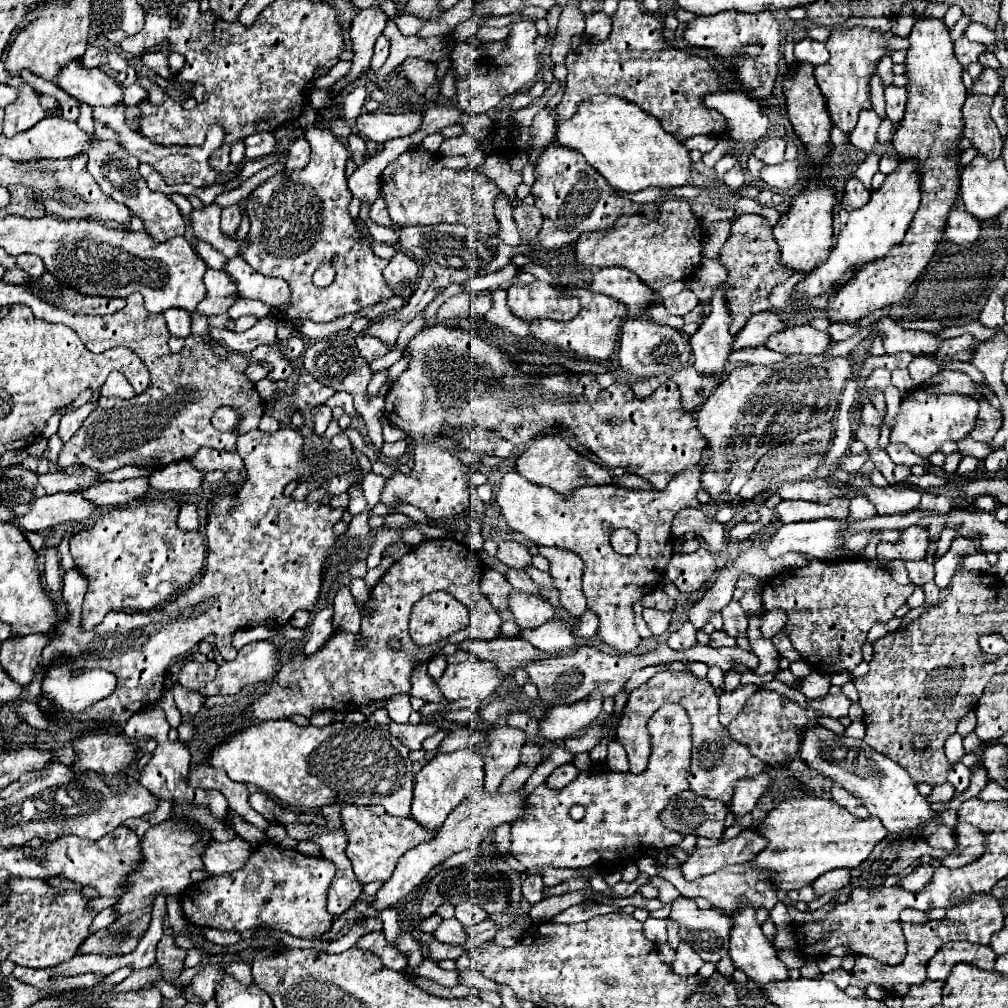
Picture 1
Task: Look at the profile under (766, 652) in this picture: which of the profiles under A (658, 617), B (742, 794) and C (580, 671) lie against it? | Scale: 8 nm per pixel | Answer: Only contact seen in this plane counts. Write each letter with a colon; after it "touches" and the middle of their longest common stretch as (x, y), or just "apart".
A: apart
B: apart
C: touches (757, 658)

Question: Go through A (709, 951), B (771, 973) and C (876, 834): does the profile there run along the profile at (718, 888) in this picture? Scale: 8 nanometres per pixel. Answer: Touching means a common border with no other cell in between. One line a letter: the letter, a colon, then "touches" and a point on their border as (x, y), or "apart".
A: touches (687, 896)
B: touches (743, 906)
C: touches (765, 876)

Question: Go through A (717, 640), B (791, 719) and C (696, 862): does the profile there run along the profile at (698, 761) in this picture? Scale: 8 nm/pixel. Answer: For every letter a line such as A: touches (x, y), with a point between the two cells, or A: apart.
A: apart
B: touches (747, 746)
C: apart

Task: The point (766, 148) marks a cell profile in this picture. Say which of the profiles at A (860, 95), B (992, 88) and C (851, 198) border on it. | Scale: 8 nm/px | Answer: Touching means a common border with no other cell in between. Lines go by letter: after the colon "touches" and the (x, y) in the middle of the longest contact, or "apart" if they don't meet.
A: apart
B: apart
C: apart

